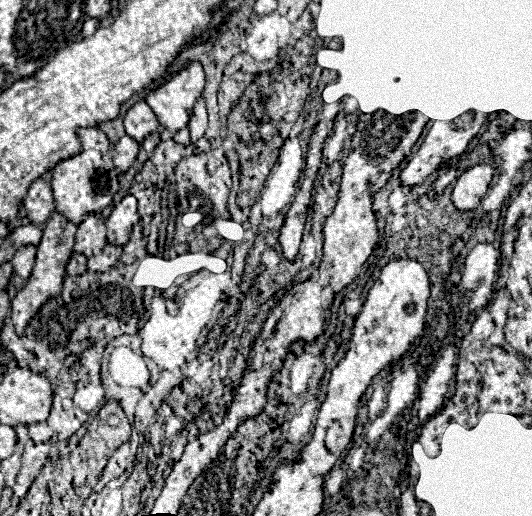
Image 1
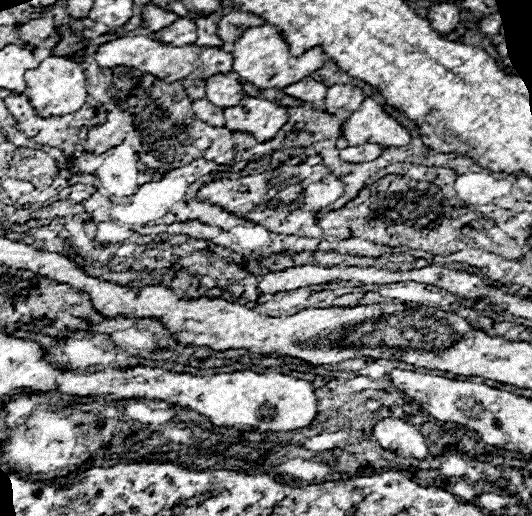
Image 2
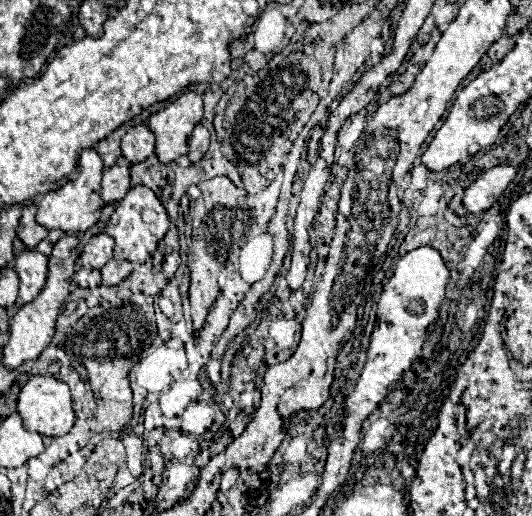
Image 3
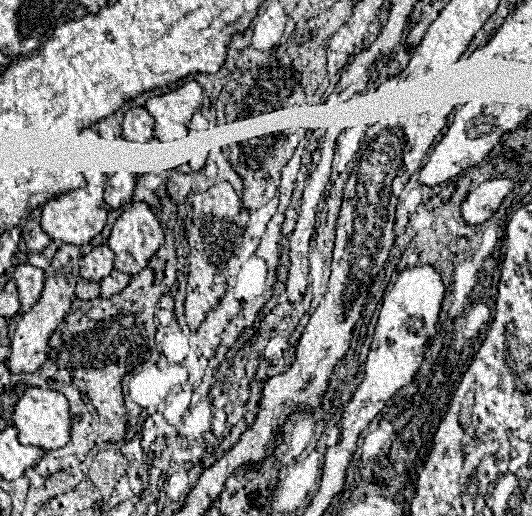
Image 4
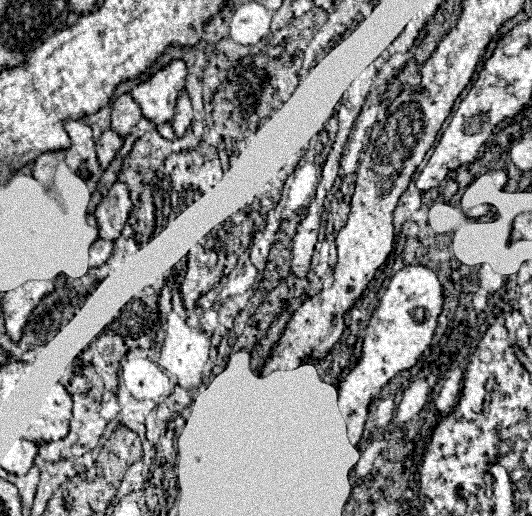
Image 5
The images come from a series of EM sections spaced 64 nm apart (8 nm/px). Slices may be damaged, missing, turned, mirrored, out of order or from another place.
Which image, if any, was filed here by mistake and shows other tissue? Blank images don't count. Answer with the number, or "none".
none

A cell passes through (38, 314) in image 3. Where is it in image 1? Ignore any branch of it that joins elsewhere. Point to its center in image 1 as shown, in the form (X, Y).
(46, 283)

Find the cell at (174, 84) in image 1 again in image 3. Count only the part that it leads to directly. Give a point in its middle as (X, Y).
(173, 124)

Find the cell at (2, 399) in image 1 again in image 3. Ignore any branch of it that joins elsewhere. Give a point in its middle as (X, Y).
(45, 404)

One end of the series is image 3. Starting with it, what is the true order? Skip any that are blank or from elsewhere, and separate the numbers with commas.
3, 4, 2, 5, 1

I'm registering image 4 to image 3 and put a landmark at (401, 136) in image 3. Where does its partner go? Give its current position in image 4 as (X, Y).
(402, 148)

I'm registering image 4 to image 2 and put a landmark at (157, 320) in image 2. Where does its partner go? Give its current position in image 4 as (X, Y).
(291, 395)

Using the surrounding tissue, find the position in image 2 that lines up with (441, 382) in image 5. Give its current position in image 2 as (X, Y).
(209, 451)

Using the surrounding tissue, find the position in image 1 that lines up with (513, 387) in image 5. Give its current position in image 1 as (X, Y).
(502, 377)

